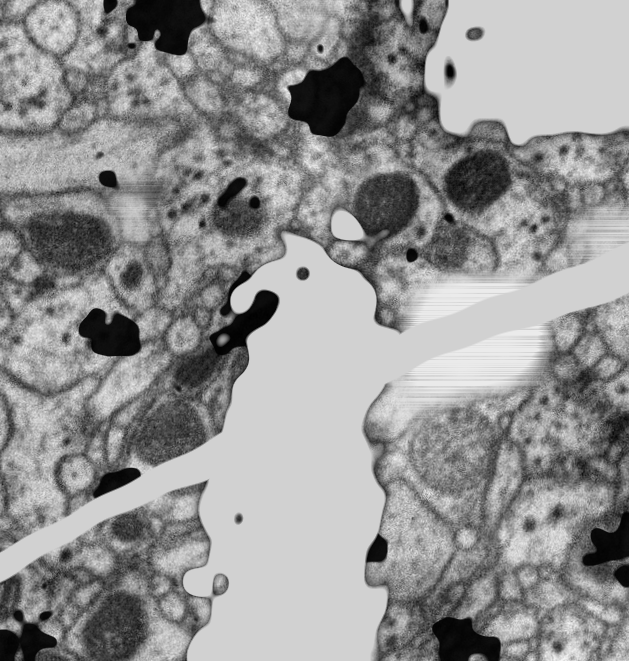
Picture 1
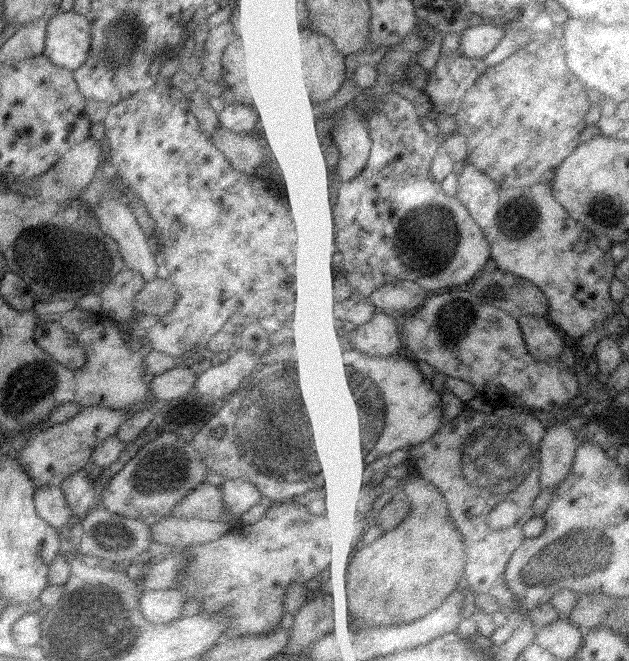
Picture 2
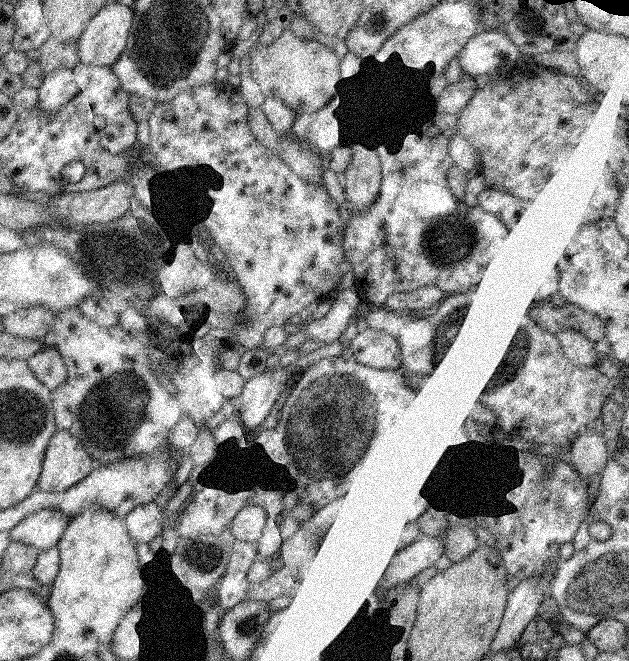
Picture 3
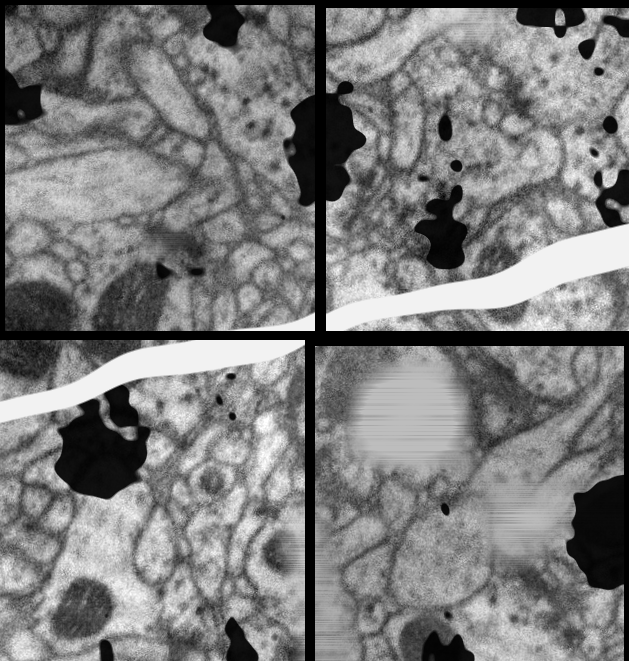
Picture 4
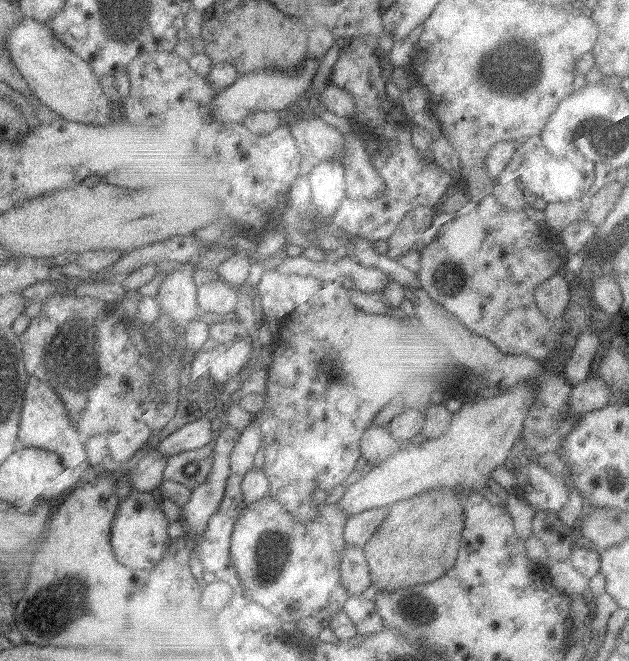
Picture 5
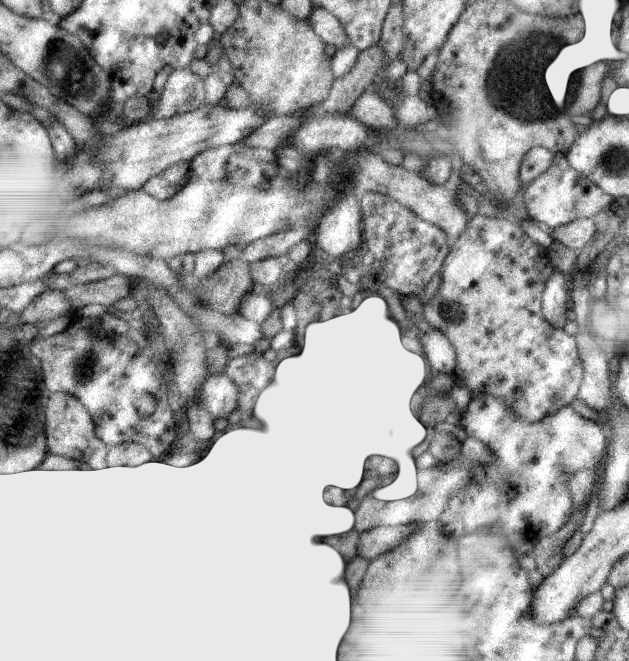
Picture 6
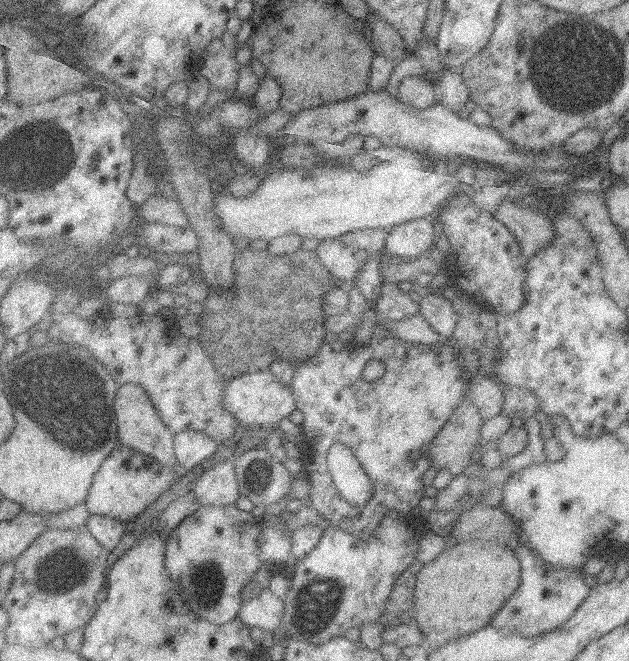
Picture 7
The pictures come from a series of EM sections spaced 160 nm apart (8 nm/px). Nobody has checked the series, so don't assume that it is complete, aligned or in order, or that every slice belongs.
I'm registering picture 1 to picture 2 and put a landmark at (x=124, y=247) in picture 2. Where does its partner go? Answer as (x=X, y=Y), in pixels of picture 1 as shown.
(x=122, y=214)

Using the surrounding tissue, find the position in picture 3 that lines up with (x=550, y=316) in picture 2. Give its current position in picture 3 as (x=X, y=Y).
(x=599, y=344)

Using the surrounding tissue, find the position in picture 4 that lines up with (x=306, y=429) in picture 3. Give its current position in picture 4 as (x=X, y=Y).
(x=336, y=380)

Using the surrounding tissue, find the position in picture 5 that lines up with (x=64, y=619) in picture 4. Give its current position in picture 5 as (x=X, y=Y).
(x=48, y=605)

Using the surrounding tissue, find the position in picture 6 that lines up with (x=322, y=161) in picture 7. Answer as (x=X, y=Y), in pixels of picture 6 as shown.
(x=250, y=168)

